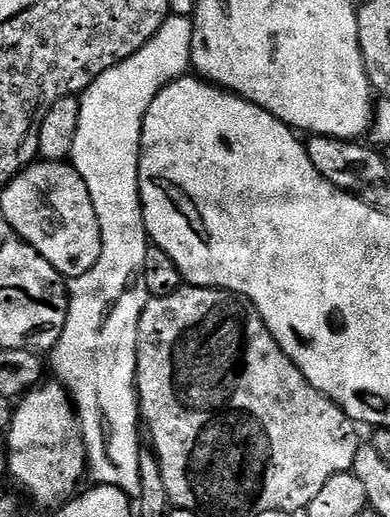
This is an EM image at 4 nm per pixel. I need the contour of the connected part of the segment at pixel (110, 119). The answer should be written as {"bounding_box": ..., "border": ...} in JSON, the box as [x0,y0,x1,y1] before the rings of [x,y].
{"bounding_box":[48,16,194,498],"border":[[[167,16],[165,22],[156,30],[156,34],[132,58],[104,70],[88,86],[86,91],[80,96],[80,126],[76,126],[76,142],[72,146],[70,160],[74,168],[82,177],[88,186],[88,194],[92,194],[92,206],[96,206],[96,214],[100,222],[100,234],[102,235],[102,253],[100,258],[96,258],[96,266],[88,270],[88,274],[80,274],[69,281],[68,291],[70,293],[70,309],[68,310],[68,322],[64,322],[64,330],[60,334],[58,344],[49,353],[48,360],[54,363],[54,372],[63,388],[70,393],[70,399],[74,405],[74,410],[78,414],[78,427],[82,430],[82,440],[86,443],[86,462],[88,465],[89,475],[100,484],[111,484],[120,490],[124,490],[127,496],[137,498],[140,494],[140,445],[138,445],[138,428],[140,432],[140,413],[138,411],[138,367],[136,366],[136,338],[138,337],[138,323],[140,314],[144,314],[144,306],[150,300],[151,294],[148,286],[144,286],[144,254],[148,247],[148,237],[144,218],[142,217],[142,199],[138,189],[138,159],[142,153],[142,119],[152,106],[156,94],[164,90],[173,80],[181,80],[183,76],[191,71],[190,55],[192,54],[192,34],[194,33],[194,22],[189,16]]]}

